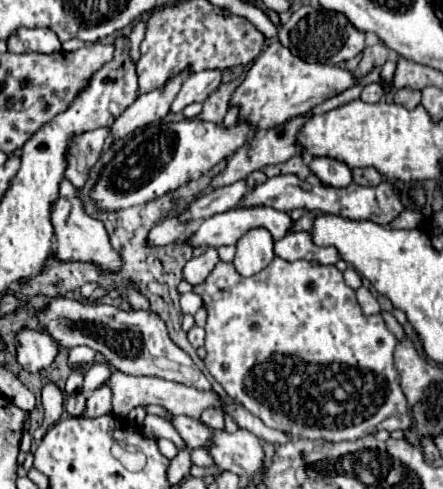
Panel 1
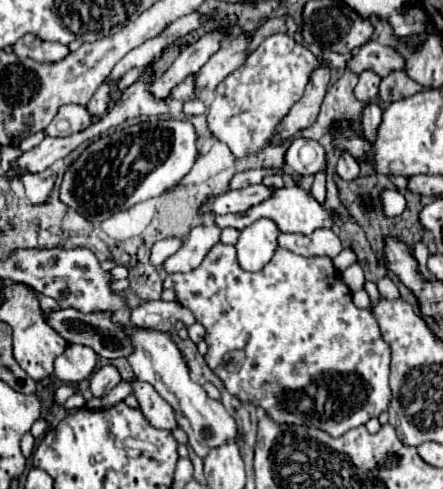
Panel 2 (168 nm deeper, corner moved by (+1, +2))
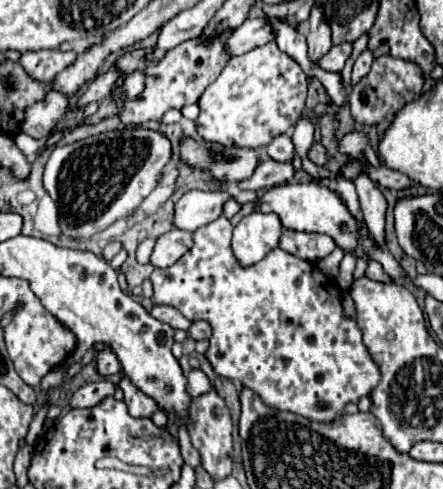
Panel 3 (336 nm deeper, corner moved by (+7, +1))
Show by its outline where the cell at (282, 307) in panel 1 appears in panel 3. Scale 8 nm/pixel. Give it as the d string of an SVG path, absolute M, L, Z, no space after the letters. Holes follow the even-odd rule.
M220 214L220 218L194 232L194 246L176 264L154 268L150 274L154 304L172 306L188 320L210 322L214 332L210 336L206 358L216 374L240 380L242 386L254 390L264 404L272 408L288 410L316 422L332 422L344 412L344 404L356 404L362 396L368 396L380 380L380 370L362 342L360 328L342 312L338 286L334 284L334 296L330 296L326 290L330 280L316 264L300 260L280 248L272 250L254 266L240 266L230 248L230 230L230 220Z

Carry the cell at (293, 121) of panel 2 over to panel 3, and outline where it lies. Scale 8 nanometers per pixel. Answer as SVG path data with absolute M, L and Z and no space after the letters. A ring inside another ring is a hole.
M312 6L310 10L310 32L308 32L308 54L310 54L310 60L316 62L320 56L324 56L332 42L330 42L330 36L332 36L332 30L328 26L328 22L324 20L324 8L322 6Z

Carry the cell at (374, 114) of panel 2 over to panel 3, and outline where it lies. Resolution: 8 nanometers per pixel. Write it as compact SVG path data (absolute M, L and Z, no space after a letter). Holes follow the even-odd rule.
M360 174L356 180L356 192L360 198L360 208L364 214L364 222L368 226L368 236L374 242L374 246L384 246L386 232L384 232L384 214L386 214L386 200L376 188L376 184L366 176Z

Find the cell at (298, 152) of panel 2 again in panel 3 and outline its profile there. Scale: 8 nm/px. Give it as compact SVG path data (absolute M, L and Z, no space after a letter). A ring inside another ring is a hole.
M280 134L276 136L268 146L268 156L278 160L278 162L290 162L296 154L294 154L294 146L292 146L292 140L286 136L286 134Z

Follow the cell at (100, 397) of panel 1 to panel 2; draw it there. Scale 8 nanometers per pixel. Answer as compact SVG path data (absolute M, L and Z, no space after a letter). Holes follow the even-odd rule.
M106 365L106 367L102 367L100 371L96 371L96 373L90 377L90 391L92 391L94 397L102 399L102 397L106 397L118 383L120 383L120 375L118 375L116 367Z

